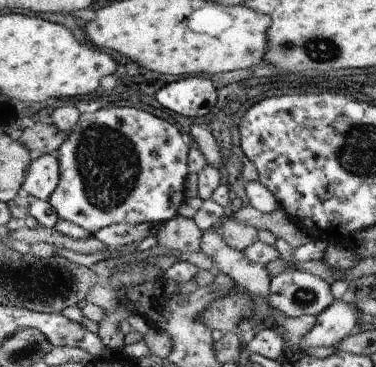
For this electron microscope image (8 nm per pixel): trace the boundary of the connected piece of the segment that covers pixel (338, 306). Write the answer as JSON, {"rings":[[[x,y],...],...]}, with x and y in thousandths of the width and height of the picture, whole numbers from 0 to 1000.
{"rings":[[[896,807],[867,845],[843,858],[840,888],[824,910],[790,929],[795,948],[891,946],[941,905],[957,858],[941,823],[915,823]]]}

